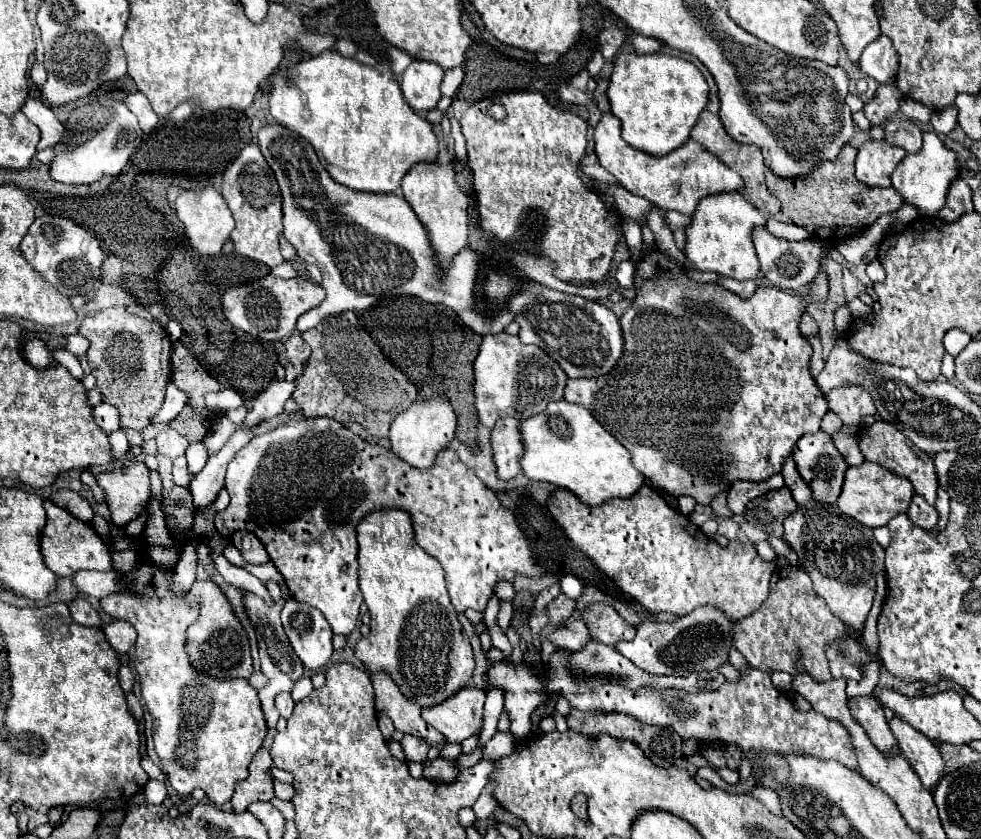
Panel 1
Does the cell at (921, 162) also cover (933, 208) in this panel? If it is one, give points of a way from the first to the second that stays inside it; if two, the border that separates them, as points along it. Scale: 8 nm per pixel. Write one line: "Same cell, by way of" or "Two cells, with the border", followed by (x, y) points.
Same cell, by way of (935, 176)

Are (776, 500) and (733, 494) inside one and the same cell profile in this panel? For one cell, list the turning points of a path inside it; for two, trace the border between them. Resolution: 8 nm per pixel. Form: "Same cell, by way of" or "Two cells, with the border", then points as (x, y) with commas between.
Two cells, with the border (743, 515), (750, 501), (785, 486)

